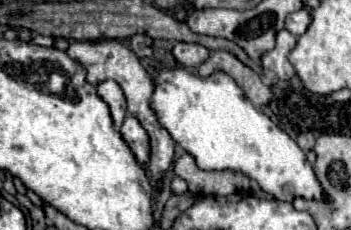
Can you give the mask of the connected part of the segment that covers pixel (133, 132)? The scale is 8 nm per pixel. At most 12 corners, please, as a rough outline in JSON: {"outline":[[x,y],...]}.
{"outline":[[128,116],[120,134],[140,166],[146,164],[150,144],[146,130]]}

